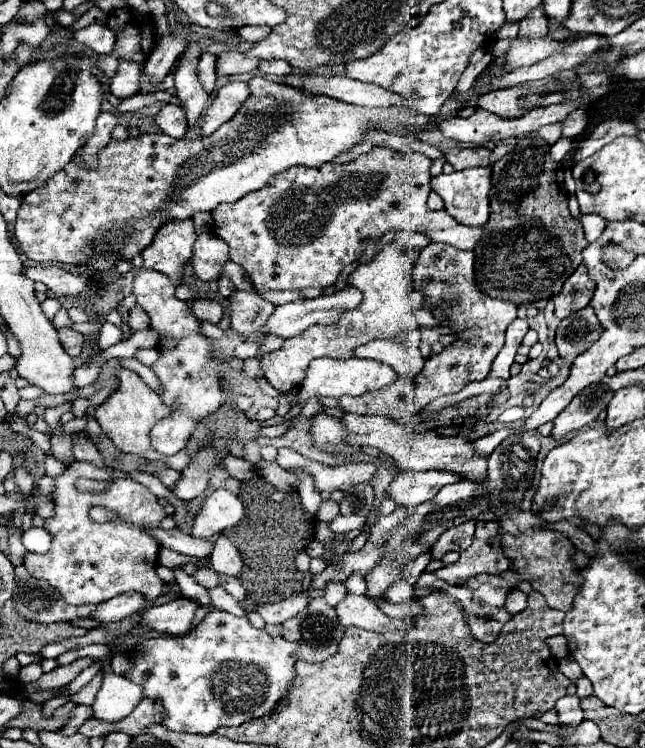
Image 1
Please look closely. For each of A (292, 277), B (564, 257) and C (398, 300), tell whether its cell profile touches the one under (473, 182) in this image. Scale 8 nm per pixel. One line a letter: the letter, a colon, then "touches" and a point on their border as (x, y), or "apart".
A: touches (458, 221)
B: touches (488, 197)
C: apart

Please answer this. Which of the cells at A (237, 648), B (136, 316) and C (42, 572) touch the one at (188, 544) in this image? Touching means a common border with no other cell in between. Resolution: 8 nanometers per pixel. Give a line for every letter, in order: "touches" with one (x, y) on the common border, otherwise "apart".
A: apart
B: apart
C: touches (151, 535)

